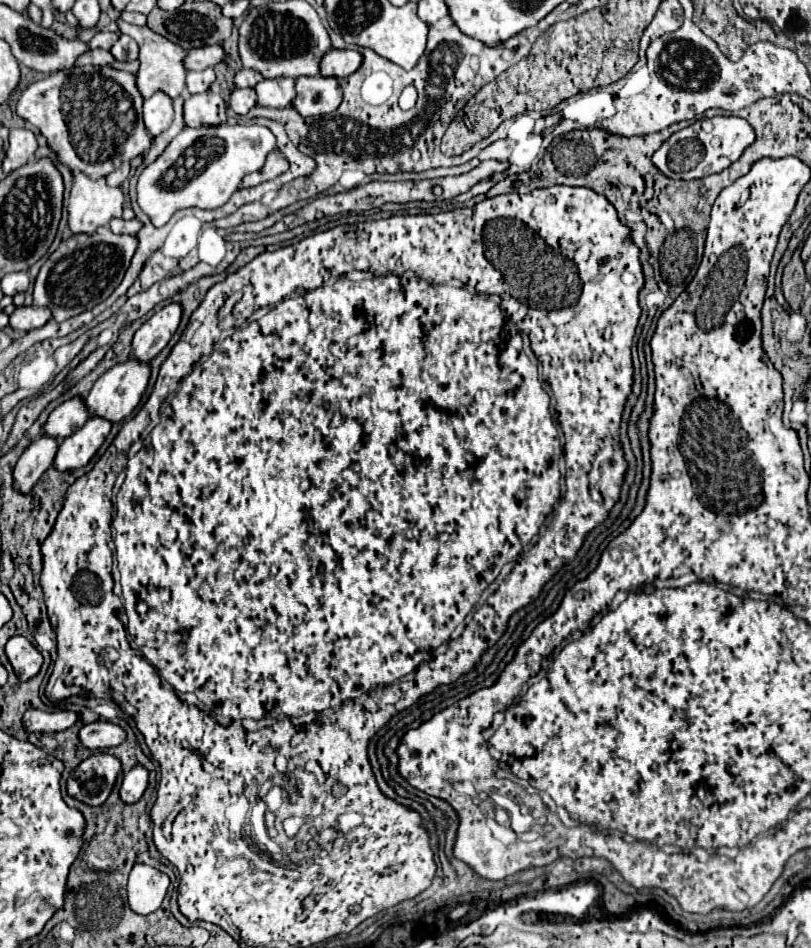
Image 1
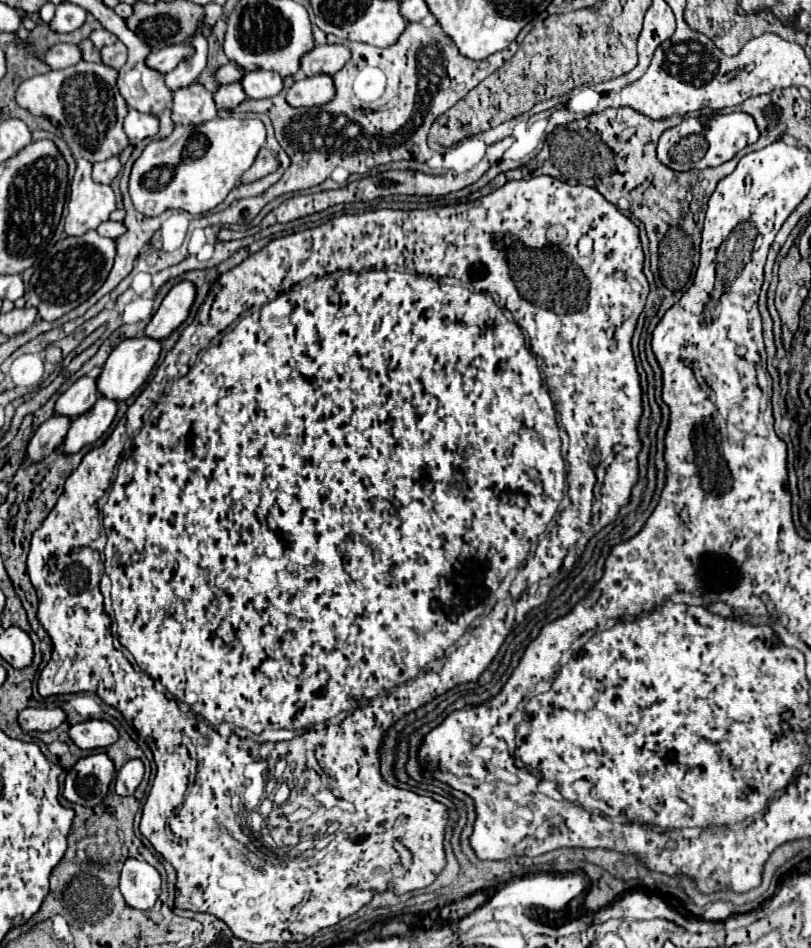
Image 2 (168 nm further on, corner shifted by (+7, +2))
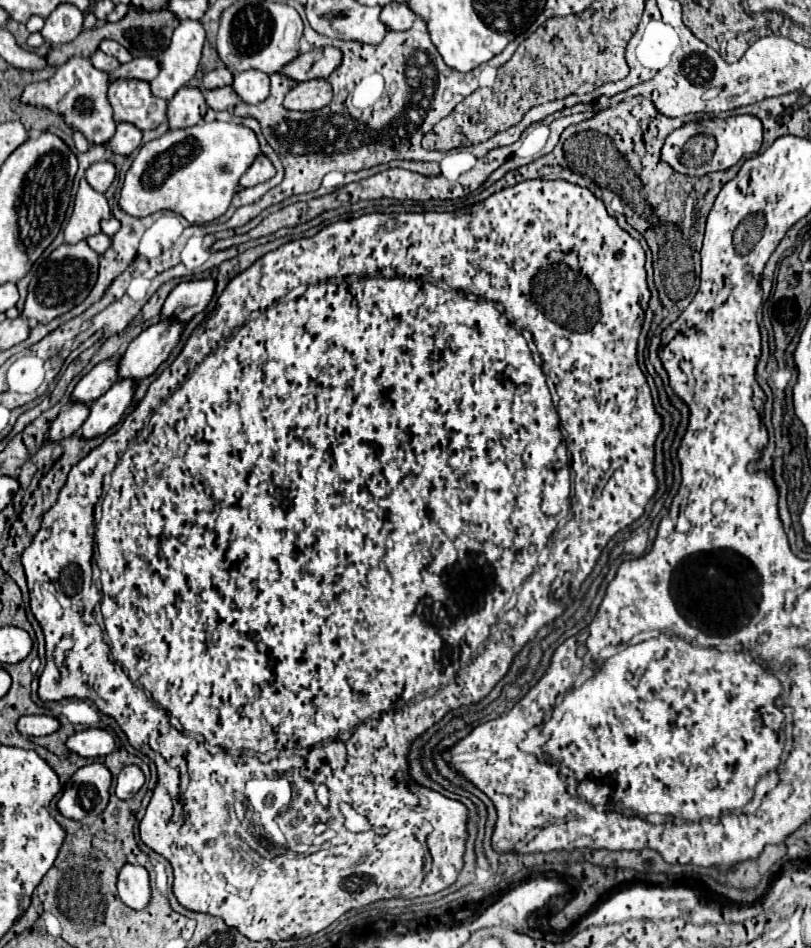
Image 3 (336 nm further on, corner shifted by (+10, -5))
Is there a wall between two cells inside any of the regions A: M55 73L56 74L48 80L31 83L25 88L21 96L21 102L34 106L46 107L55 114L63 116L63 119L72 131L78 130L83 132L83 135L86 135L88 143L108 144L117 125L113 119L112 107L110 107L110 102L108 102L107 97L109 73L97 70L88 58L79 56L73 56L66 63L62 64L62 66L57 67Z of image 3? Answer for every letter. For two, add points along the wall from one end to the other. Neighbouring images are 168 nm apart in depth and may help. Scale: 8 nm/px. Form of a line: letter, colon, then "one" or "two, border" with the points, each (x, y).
A: one

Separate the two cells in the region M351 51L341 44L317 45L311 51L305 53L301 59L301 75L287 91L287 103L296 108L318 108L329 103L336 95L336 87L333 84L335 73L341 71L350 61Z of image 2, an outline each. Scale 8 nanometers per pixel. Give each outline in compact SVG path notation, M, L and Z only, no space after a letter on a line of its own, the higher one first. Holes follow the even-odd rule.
M341 44L317 45L301 59L301 75L335 75L350 61L351 51Z
M299 75L287 91L287 103L296 108L318 108L329 103L336 95L331 75Z

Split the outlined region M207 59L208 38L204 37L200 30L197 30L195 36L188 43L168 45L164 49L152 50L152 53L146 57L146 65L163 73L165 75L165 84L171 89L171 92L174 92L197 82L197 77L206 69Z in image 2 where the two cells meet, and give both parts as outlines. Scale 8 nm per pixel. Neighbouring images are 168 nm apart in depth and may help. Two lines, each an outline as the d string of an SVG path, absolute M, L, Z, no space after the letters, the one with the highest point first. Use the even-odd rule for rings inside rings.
M197 30L195 36L191 38L189 45L194 47L194 55L190 60L179 63L173 71L165 73L165 84L171 92L183 89L186 86L197 82L197 77L206 69L208 59L208 38Z
M188 43L168 45L164 49L152 50L146 57L146 65L163 74L170 73L181 62L190 60L194 55L194 47Z

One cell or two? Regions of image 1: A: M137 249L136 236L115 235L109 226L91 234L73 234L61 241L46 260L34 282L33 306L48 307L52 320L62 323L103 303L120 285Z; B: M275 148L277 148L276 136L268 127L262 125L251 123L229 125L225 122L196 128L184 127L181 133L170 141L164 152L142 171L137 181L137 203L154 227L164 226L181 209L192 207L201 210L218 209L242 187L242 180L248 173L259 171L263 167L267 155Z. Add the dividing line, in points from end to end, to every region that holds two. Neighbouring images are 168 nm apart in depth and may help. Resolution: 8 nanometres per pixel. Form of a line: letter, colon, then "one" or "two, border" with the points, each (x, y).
A: one
B: one

